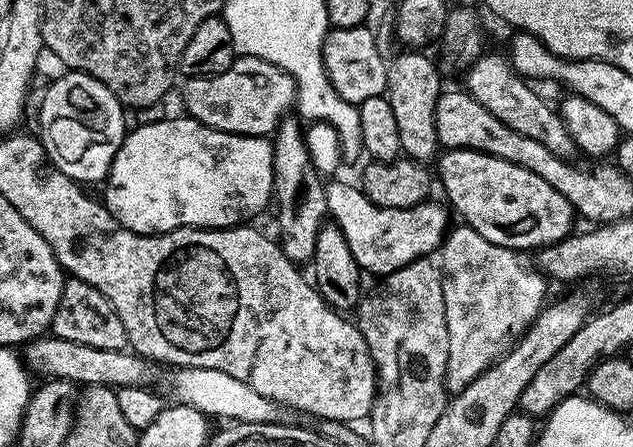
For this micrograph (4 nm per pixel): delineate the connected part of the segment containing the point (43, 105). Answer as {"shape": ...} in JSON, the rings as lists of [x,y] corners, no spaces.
{"shape":[[[68,70],[61,78],[50,82],[43,91],[40,102],[39,137],[44,144],[44,154],[53,162],[59,173],[73,182],[103,183],[108,177],[114,156],[124,143],[125,107],[112,95],[110,88],[94,76],[80,70]]]}

